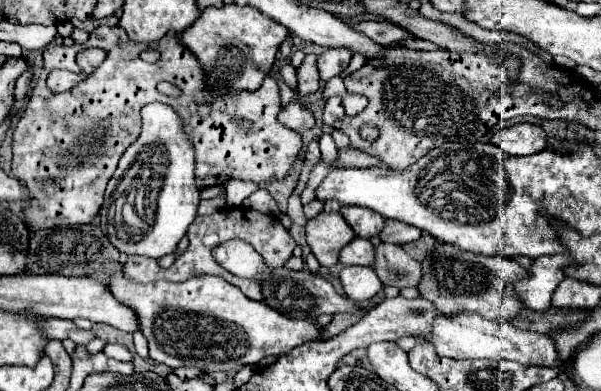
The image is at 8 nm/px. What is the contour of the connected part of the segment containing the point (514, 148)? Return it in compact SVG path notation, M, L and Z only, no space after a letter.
M518 123L498 131L492 141L508 155L534 155L546 149L546 131L534 123Z

